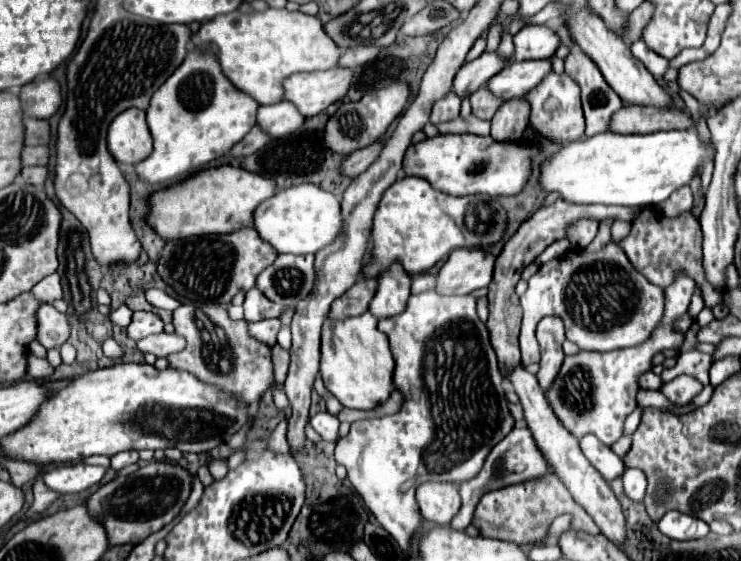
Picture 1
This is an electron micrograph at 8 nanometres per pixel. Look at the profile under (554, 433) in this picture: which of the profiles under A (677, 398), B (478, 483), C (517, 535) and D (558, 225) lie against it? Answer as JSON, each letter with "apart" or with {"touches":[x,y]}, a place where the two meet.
{"A":"apart","B":{"touches":[537,447]},"C":{"touches":[576,501]},"D":{"touches":[513,370]}}

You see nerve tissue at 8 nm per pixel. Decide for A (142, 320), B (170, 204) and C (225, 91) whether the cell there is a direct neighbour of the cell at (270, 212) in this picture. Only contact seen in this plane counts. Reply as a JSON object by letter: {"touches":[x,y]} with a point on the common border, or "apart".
{"A":"apart","B":{"touches":[258,205]},"C":"apart"}

